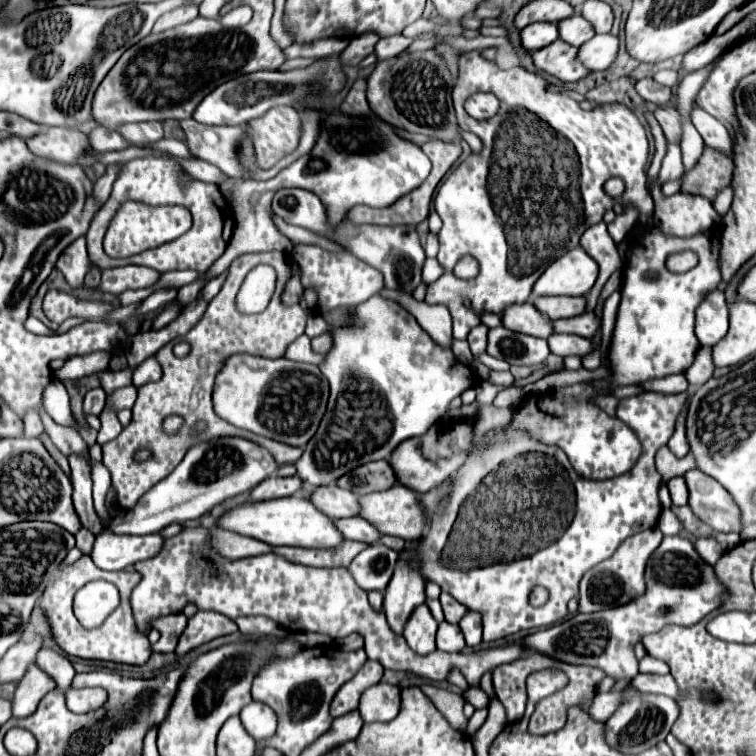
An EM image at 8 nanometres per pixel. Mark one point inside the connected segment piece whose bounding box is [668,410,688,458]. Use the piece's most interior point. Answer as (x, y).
(678, 445)

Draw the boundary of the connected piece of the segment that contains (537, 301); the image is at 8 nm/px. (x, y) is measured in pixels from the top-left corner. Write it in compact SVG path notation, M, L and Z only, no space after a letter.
M542 296L542 298L534 298L532 304L550 320L572 318L582 314L586 308L584 298L570 298L570 296Z

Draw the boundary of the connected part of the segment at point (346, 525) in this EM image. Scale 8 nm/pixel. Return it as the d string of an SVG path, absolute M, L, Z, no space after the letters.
M340 518L340 520L334 520L340 534L344 534L344 538L348 540L358 540L358 542L370 542L374 544L376 538L380 536L376 532L374 526L370 526L364 518Z

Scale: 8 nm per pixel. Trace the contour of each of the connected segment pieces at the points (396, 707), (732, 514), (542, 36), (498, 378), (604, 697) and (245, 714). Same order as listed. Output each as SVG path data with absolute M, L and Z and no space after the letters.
M378 682L370 686L358 706L364 722L388 722L394 720L400 712L400 688Z
M688 470L684 478L690 490L688 506L698 516L698 520L716 532L742 530L740 508L736 508L734 498L728 494L728 490L724 490L724 486L700 470Z
M534 22L520 30L520 42L528 52L540 50L558 38L558 26L550 22Z
M490 370L488 382L496 384L496 386L512 386L514 384L514 376L510 372L494 372L494 370Z
M606 692L606 694L596 694L594 696L594 702L588 710L588 714L598 720L598 722L604 722L606 718L610 718L610 714L618 708L622 700L622 692Z
M250 702L248 706L244 706L244 710L240 712L240 720L254 740L270 738L276 732L276 714L262 702Z

